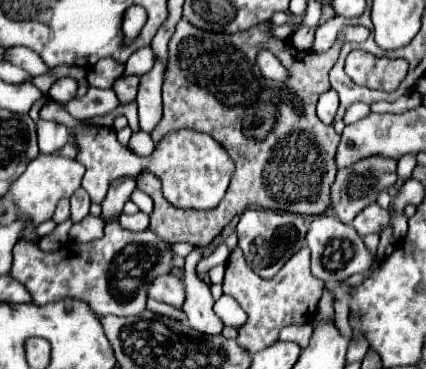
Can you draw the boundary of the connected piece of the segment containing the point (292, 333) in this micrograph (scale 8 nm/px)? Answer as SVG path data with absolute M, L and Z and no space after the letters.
M307 323L307 325L293 325L293 327L285 327L281 331L281 341L291 341L291 343L297 343L301 349L305 349L309 345L309 339L313 335L313 327Z

